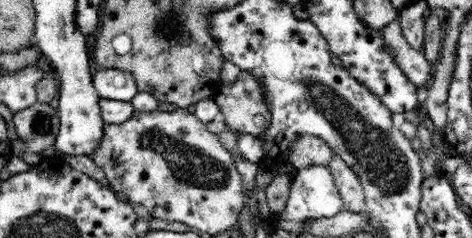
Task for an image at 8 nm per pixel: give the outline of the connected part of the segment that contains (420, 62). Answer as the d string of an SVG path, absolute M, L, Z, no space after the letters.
M399 18L380 32L384 36L385 46L391 50L395 62L402 68L406 77L418 88L427 87L433 74L433 65L424 57L423 52L408 44L402 35Z

